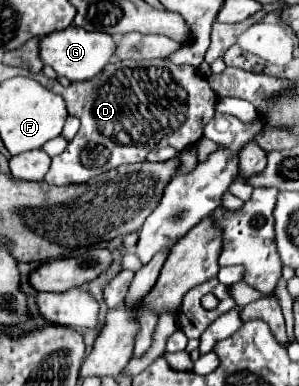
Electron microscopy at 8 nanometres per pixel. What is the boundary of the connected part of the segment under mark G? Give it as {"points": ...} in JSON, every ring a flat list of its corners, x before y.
{"points":[[69,26,65,30,57,30,55,34,47,34,41,38,41,60,51,66,59,76,69,78,71,82,91,80,99,74,115,54,115,40,103,32,87,32,79,26]]}

